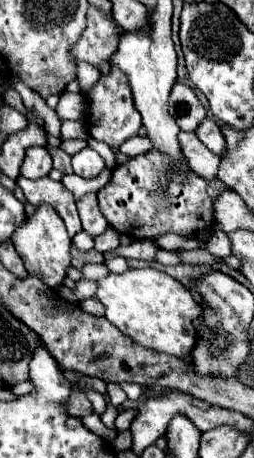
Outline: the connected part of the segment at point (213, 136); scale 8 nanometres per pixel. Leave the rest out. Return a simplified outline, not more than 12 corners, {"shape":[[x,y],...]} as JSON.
{"shape":[[206,117],[196,137],[212,151],[224,153],[218,125]]}

